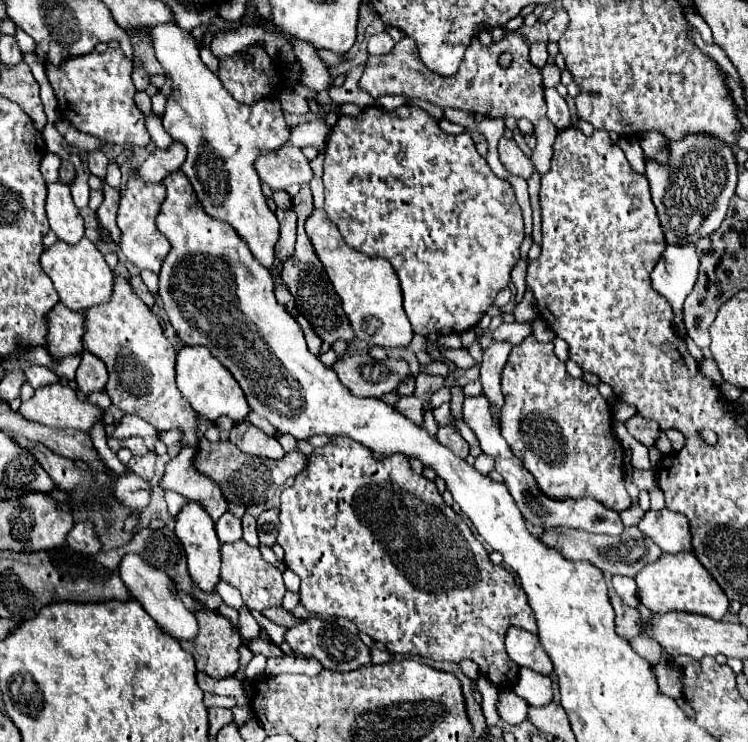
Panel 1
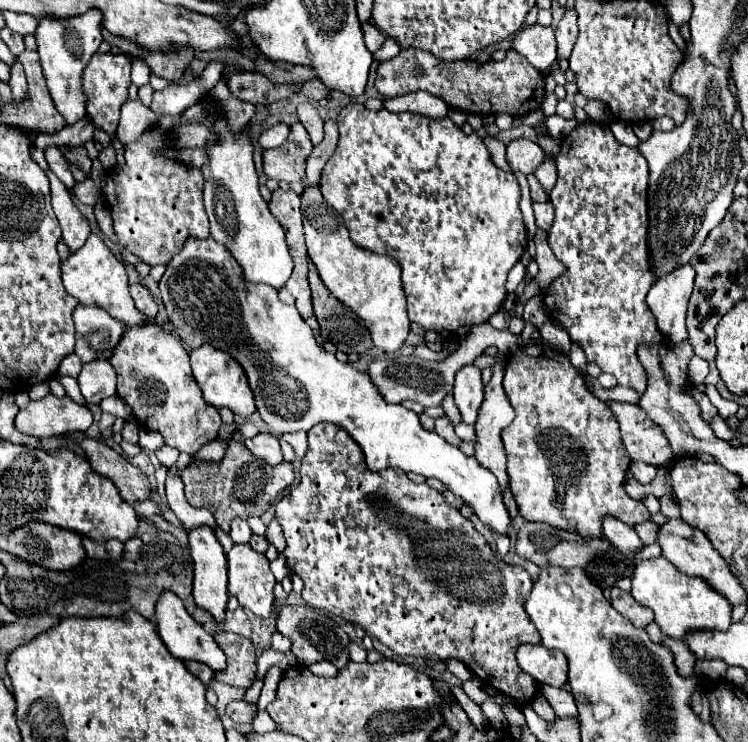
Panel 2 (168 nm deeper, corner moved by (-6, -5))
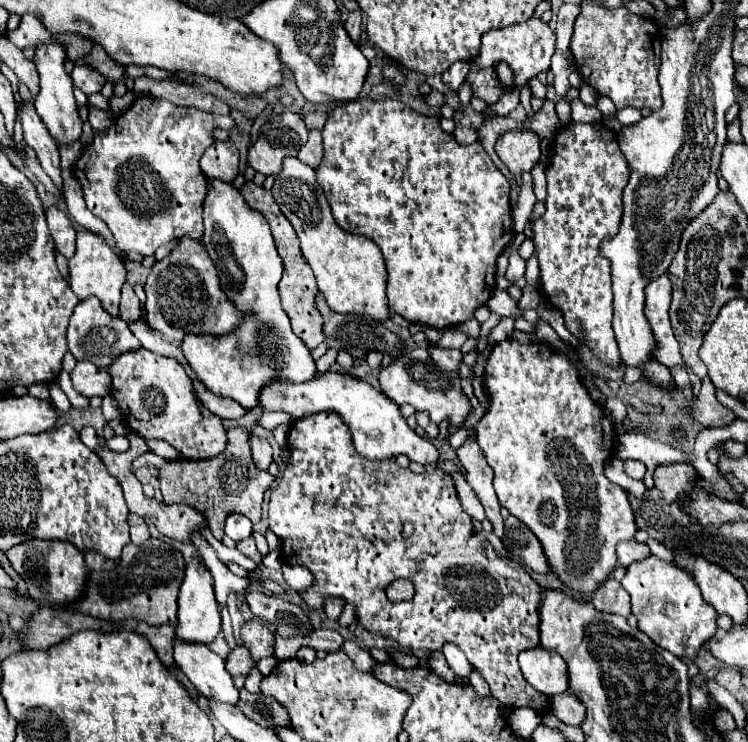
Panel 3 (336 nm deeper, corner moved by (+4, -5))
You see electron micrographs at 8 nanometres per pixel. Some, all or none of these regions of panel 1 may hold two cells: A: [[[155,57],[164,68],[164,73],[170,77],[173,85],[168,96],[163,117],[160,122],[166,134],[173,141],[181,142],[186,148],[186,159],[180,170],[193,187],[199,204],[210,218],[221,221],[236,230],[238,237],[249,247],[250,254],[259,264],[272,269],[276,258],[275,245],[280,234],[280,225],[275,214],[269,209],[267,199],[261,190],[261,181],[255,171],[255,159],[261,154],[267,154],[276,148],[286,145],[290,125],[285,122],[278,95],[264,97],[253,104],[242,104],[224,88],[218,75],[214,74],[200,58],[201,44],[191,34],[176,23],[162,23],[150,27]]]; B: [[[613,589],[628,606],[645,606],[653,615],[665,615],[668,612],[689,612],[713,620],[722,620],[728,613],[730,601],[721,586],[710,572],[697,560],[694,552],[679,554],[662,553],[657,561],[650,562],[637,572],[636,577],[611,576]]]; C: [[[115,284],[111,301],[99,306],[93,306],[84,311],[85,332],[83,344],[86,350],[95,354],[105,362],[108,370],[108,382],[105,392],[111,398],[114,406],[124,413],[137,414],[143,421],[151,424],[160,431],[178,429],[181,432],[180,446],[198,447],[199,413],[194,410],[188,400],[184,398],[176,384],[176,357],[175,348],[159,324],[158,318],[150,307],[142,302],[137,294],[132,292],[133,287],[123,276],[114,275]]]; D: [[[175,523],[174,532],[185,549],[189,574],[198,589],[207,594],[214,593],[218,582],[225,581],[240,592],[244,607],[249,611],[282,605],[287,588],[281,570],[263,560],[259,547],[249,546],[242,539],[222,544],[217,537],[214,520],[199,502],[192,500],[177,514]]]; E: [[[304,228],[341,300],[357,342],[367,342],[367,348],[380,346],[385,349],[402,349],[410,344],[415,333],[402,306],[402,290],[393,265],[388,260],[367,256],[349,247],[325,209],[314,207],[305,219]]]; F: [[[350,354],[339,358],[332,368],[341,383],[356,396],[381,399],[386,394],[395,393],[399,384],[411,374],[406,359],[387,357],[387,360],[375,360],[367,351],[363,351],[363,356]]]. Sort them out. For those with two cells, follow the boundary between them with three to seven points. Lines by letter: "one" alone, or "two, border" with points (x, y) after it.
A: one
B: two, border (634, 577), (636, 591), (640, 604)
C: one
D: two, border (222, 544), (220, 546), (220, 580)
E: one
F: one

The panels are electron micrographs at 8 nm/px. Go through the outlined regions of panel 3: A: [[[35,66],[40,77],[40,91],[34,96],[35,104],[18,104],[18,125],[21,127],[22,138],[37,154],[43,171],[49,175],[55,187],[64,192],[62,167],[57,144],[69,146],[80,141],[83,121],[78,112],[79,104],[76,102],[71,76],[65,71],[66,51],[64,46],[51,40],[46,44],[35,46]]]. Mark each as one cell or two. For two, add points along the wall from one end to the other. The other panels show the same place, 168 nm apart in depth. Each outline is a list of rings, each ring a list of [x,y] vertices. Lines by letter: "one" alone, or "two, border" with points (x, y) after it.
A: two, border (34, 105), (36, 114), (44, 124), (48, 135), (56, 144)

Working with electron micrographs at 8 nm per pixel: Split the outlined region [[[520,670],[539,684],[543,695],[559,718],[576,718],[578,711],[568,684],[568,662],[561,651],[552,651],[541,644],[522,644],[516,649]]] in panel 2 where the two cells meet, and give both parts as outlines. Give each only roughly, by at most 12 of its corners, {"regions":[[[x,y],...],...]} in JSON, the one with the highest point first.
{"regions":[[[541,644],[516,649],[520,670],[537,684],[564,688],[568,662]],[[539,684],[559,718],[577,717],[575,699],[567,687]]]}

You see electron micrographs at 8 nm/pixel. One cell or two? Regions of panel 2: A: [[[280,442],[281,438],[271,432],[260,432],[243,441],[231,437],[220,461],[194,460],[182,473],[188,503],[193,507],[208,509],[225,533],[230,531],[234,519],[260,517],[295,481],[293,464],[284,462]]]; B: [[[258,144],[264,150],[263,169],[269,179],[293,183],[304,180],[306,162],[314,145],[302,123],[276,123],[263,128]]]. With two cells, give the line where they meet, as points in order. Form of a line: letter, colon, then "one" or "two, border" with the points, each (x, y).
A: two, border (244, 441), (246, 448), (250, 452), (269, 464), (274, 465), (281, 461), (283, 462)
B: two, border (290, 125), (287, 138), (279, 146), (264, 150)

